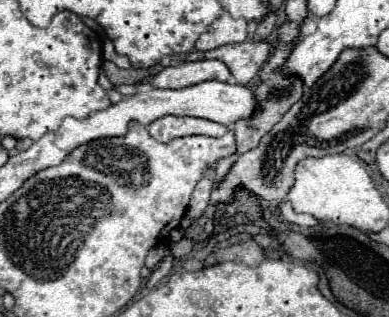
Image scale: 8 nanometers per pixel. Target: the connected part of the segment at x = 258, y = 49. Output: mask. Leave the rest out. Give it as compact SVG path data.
M243 41L243 43L231 43L217 49L211 49L207 53L203 51L191 51L185 55L185 61L203 61L203 59L219 59L227 65L231 75L237 83L247 85L253 81L261 67L267 63L267 57L271 55L271 45L263 41Z

